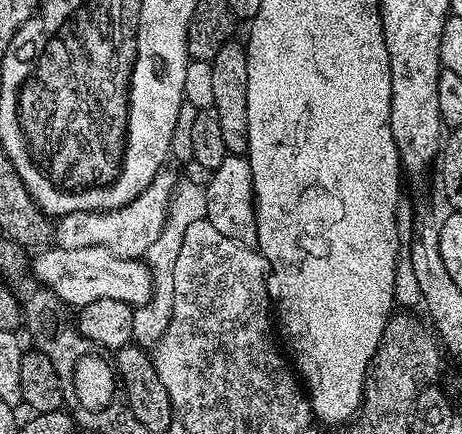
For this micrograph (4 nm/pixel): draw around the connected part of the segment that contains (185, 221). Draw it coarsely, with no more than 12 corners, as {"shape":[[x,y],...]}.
{"shape":[[178,179],[162,233],[146,250],[149,301],[133,308],[132,343],[163,338],[175,302],[175,258],[205,189]]}

